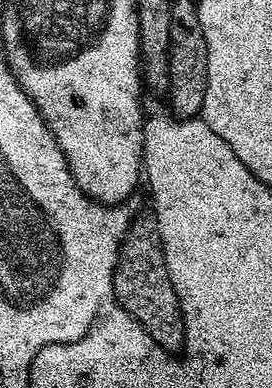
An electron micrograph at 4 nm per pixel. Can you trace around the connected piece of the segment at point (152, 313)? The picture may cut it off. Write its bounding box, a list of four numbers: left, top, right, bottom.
[113,212,184,355]

